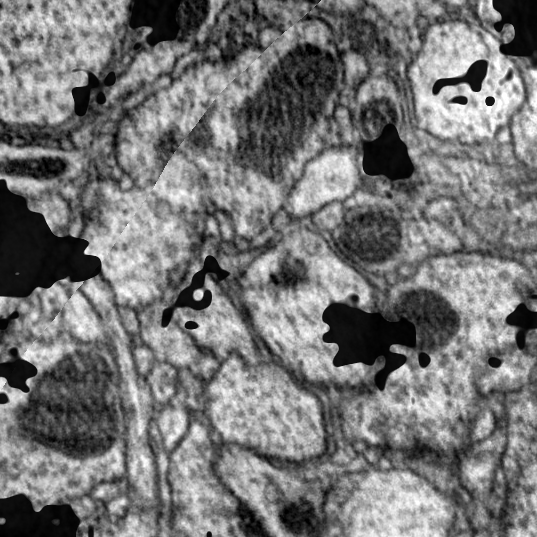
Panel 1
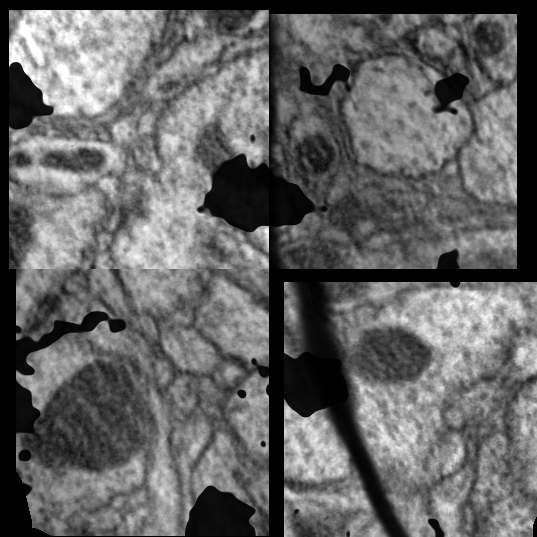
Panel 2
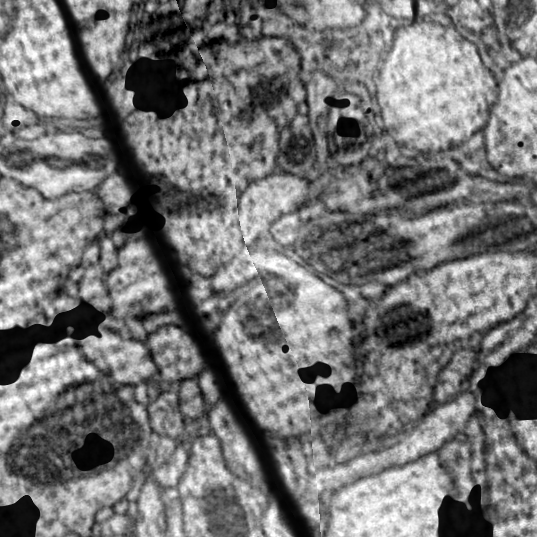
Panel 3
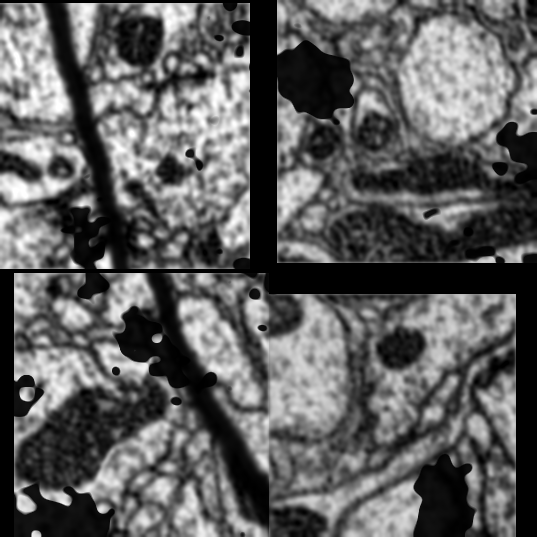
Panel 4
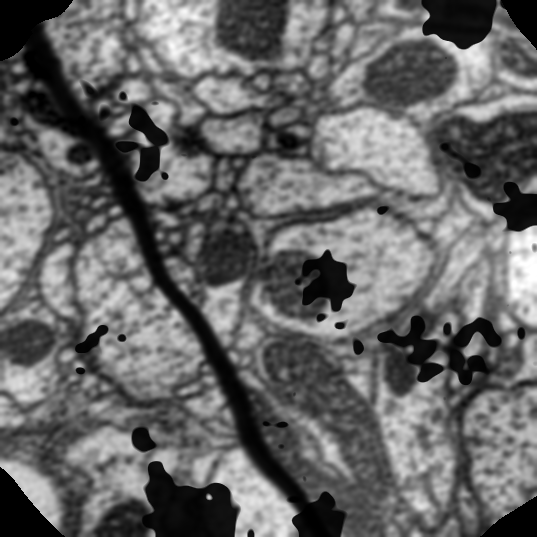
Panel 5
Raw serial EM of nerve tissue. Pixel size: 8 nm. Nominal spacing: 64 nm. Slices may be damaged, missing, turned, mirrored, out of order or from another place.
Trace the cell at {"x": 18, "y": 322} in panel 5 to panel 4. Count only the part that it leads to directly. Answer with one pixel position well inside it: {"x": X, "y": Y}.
{"x": 166, "y": 22}

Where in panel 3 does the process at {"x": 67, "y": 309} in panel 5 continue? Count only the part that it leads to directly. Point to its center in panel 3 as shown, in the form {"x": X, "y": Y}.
{"x": 123, "y": 97}

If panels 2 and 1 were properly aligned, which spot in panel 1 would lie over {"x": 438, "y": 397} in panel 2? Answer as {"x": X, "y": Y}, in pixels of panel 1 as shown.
{"x": 466, "y": 363}

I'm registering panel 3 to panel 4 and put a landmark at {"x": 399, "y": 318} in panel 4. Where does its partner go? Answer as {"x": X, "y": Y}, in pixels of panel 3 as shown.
{"x": 409, "y": 295}

